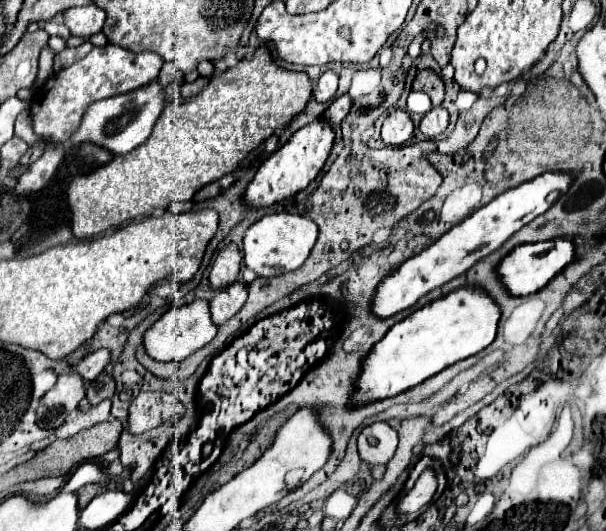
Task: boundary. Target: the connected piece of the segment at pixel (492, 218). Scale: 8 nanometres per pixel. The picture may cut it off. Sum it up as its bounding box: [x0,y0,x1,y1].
[370,172,572,318]

